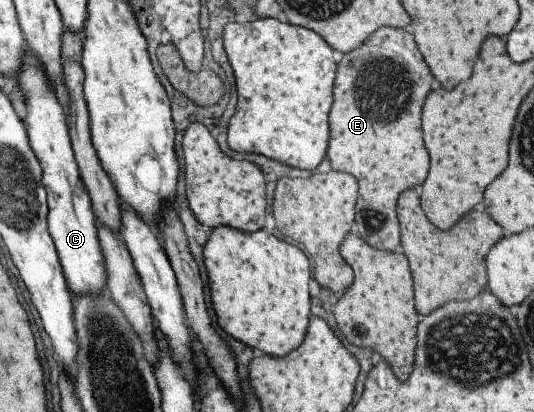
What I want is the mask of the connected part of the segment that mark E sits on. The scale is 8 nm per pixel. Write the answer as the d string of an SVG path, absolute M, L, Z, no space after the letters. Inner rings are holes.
M378 27L361 47L343 55L334 77L326 157L332 170L345 171L356 179L358 198L352 231L373 249L395 251L399 247L395 201L401 191L421 185L429 167L421 141L419 111L433 77L413 37L389 27ZM369 85L373 87L371 95L367 95Z

